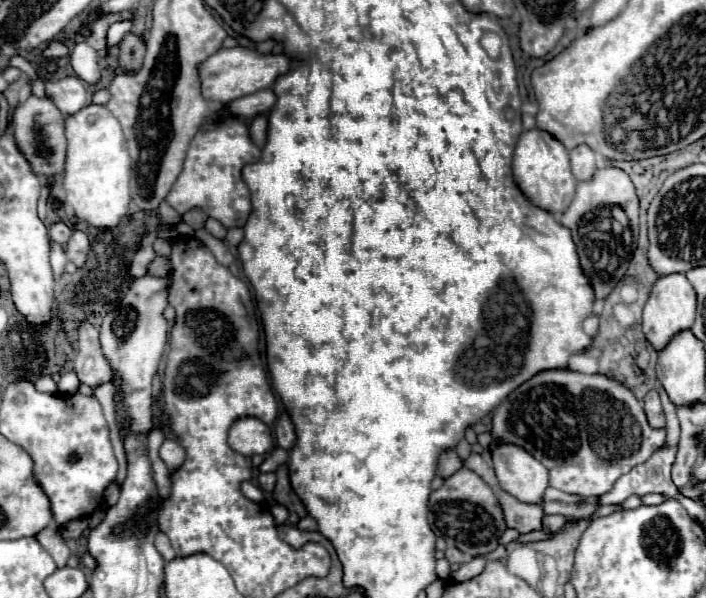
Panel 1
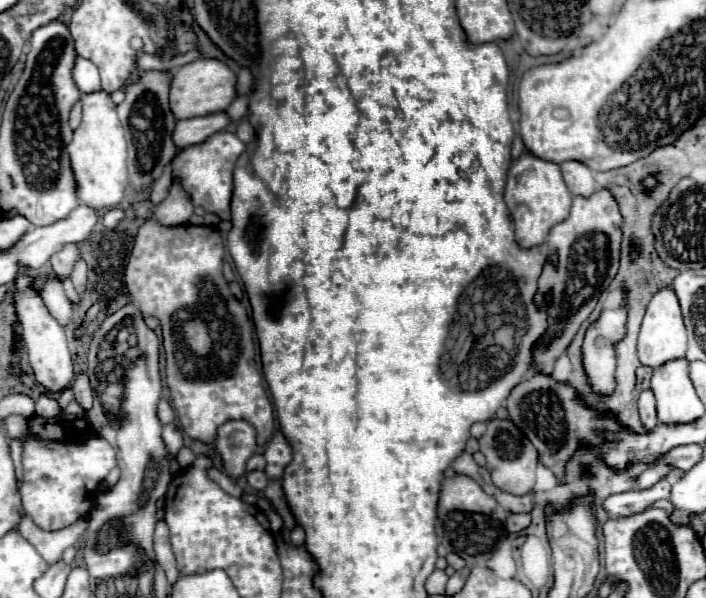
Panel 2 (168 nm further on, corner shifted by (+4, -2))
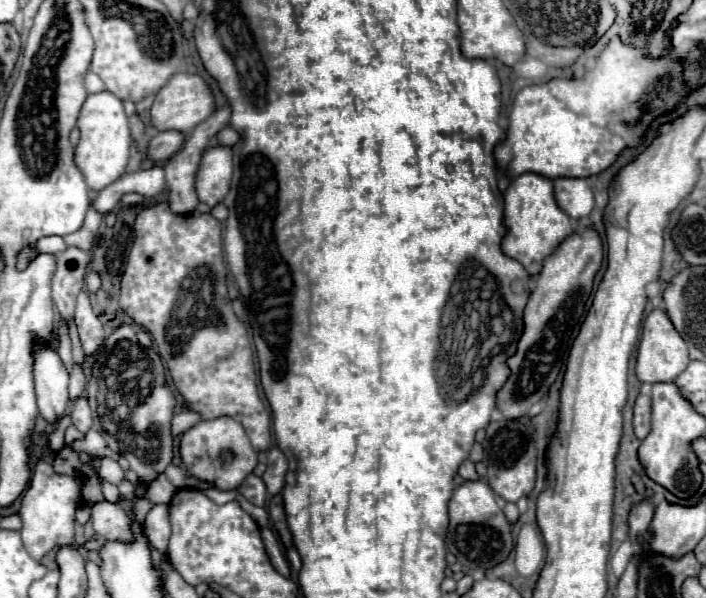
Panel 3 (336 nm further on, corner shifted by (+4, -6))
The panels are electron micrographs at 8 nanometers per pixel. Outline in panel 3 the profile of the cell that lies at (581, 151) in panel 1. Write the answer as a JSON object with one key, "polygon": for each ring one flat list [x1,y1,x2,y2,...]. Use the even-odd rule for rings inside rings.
{"polygon":[[559,177,553,181,555,199,559,207,571,217,581,219,593,211,593,191,585,179,579,177]]}

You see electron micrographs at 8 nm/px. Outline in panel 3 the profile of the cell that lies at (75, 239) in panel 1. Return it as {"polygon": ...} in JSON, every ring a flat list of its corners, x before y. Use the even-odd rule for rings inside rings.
{"polygon":[[81,291,77,295,77,309,75,309,75,321,79,327,79,337,81,337,81,345,85,353,95,353,105,339,103,327,99,317,93,313,89,297,85,291]]}

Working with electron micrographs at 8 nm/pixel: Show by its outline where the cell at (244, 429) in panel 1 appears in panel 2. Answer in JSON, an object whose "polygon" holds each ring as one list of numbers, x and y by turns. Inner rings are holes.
{"polygon":[[225,421,217,429,215,449,223,461,225,473,237,481,247,473,247,461,255,453,255,427,247,421]]}

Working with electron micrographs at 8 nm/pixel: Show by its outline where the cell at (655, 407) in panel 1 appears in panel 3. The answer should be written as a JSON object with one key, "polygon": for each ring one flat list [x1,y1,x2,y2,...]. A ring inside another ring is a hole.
{"polygon":[[639,395,635,401,635,417,633,417,635,435,639,439,645,439,651,431,651,397]]}

